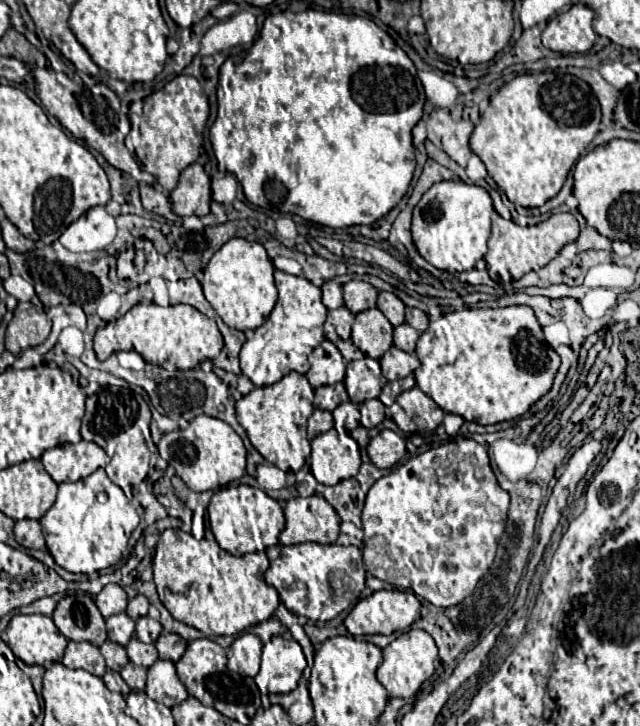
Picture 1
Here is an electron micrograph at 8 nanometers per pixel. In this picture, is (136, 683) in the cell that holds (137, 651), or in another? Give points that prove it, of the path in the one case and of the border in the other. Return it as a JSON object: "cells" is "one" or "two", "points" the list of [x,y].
{"cells":"two","points":[[129,661],[132,661],[134,664],[137,664],[138,666],[144,666],[144,668],[147,669]]}

